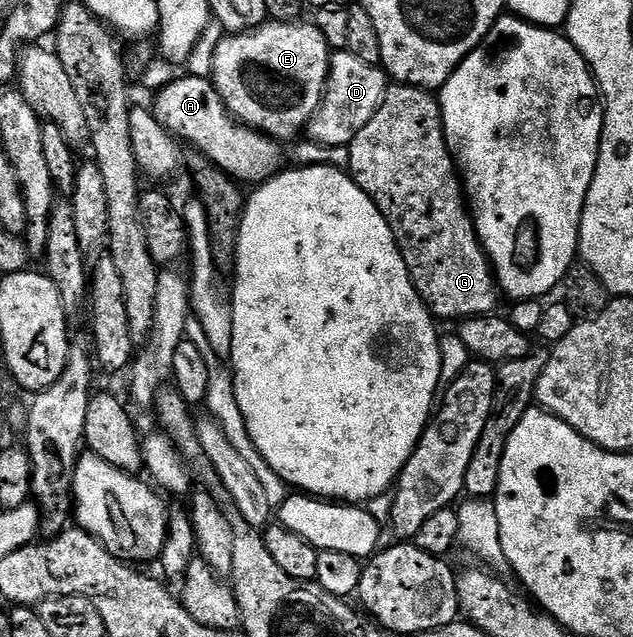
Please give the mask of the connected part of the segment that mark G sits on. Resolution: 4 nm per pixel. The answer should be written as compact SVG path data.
M390 86L375 117L371 117L371 121L367 121L363 129L359 129L356 137L349 142L348 148L348 174L383 213L397 238L397 247L405 258L415 289L434 316L438 320L460 321L471 315L496 312L499 288L493 274L493 265L481 246L477 229L463 198L459 172L445 140L445 126L441 120L438 96L423 87Z

